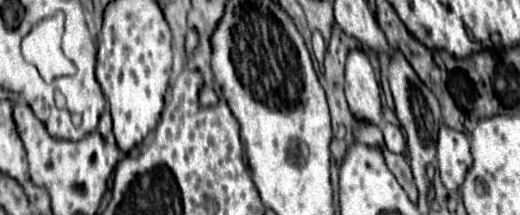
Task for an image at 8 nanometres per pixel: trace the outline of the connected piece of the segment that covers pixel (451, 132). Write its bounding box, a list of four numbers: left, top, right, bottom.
[437,125,473,191]

